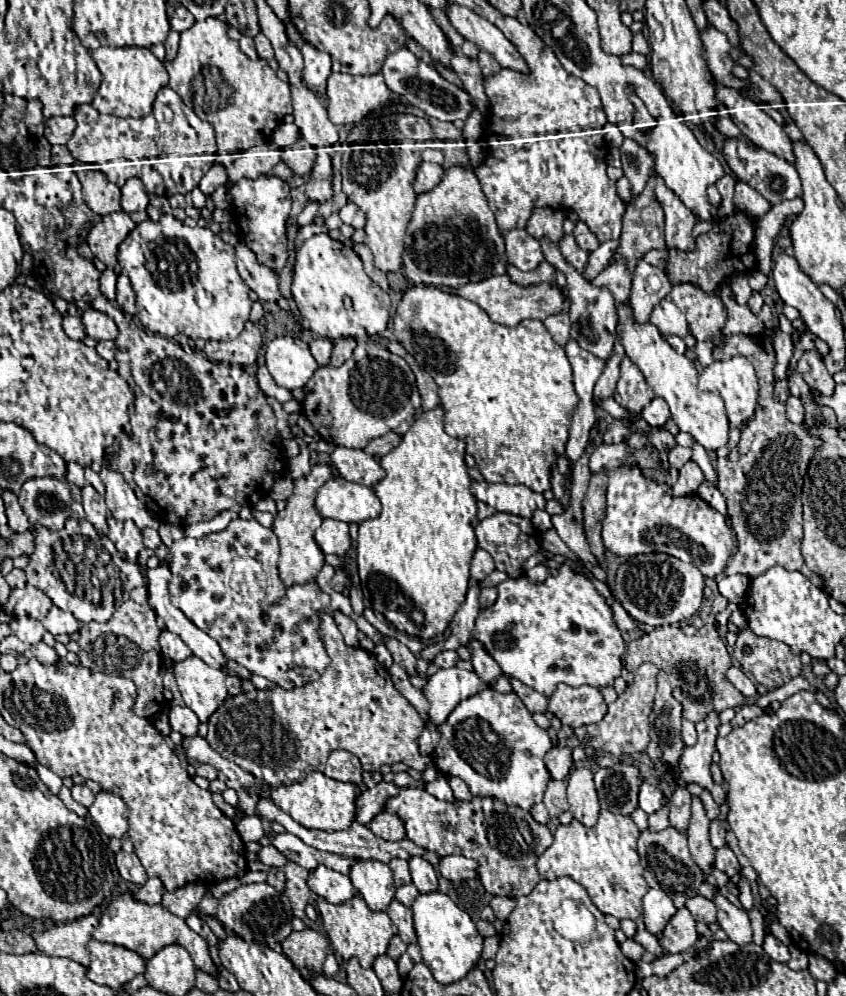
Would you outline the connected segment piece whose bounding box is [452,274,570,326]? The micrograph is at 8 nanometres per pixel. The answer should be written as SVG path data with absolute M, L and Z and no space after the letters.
M504 274L504 276L490 276L490 278L486 278L486 280L476 282L476 284L464 284L464 286L460 286L460 288L452 290L452 294L476 302L482 310L486 310L486 314L490 316L492 322L504 324L504 326L516 326L520 320L526 320L526 318L544 320L544 318L548 318L550 314L568 312L568 308L570 308L570 300L562 298L558 286L538 284L538 286L522 288L522 286L510 282L510 278L508 278L506 274Z

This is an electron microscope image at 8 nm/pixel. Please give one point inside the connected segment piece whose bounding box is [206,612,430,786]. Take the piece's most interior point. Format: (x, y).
(354, 706)

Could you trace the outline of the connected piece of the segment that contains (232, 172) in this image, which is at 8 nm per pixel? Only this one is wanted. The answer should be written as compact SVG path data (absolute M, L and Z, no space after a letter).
M274 144L270 146L264 146L264 148L250 148L242 154L242 158L238 158L230 168L226 168L226 174L228 174L228 188L230 184L236 184L238 180L250 176L254 180L254 176L262 176L262 174L268 174L278 162L280 162L280 156L278 156L278 148Z

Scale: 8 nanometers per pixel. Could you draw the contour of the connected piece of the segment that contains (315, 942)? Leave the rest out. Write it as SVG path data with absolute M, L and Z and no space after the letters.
M306 928L302 932L292 932L282 942L282 952L292 960L296 968L308 968L322 972L324 958L330 952L330 942L324 934Z

